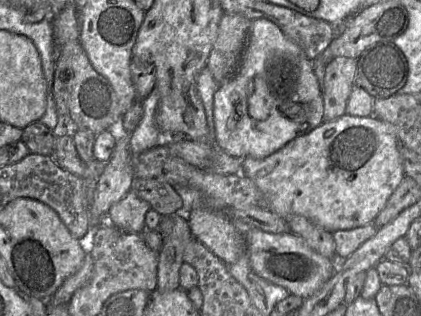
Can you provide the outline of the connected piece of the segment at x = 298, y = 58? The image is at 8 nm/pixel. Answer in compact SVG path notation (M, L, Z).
M251 21L235 75L214 93L215 145L228 155L263 159L324 123L320 84L312 60L272 21Z

